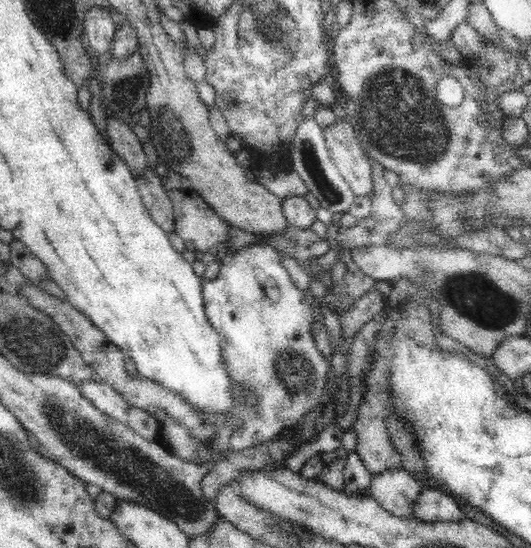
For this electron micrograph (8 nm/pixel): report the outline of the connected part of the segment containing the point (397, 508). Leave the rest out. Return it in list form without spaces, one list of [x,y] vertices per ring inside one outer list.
[[[392,469],[373,474],[370,496],[393,516],[416,520],[413,502],[423,489],[415,475],[404,469]]]

